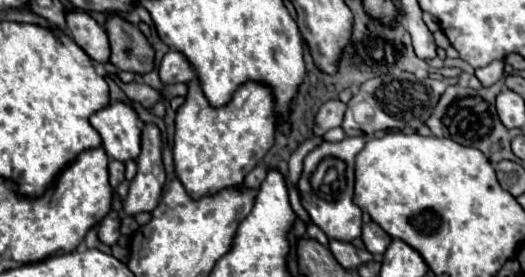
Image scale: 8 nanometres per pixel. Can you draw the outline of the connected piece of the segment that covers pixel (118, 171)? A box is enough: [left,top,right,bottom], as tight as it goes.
[109,159,125,189]

